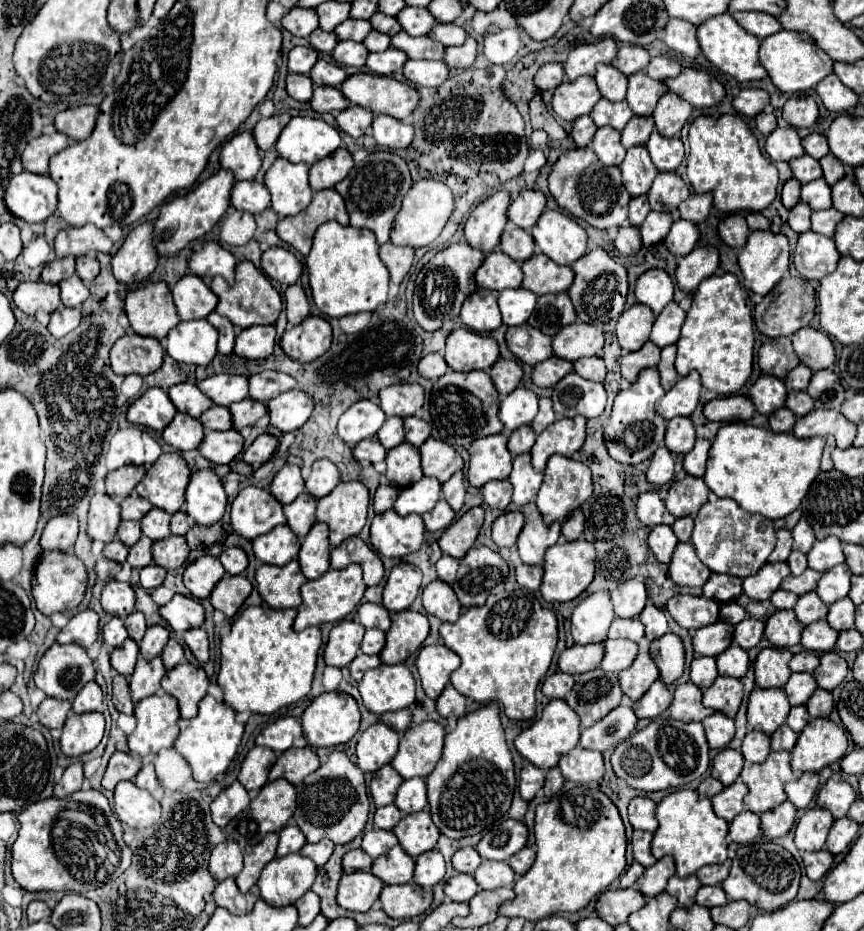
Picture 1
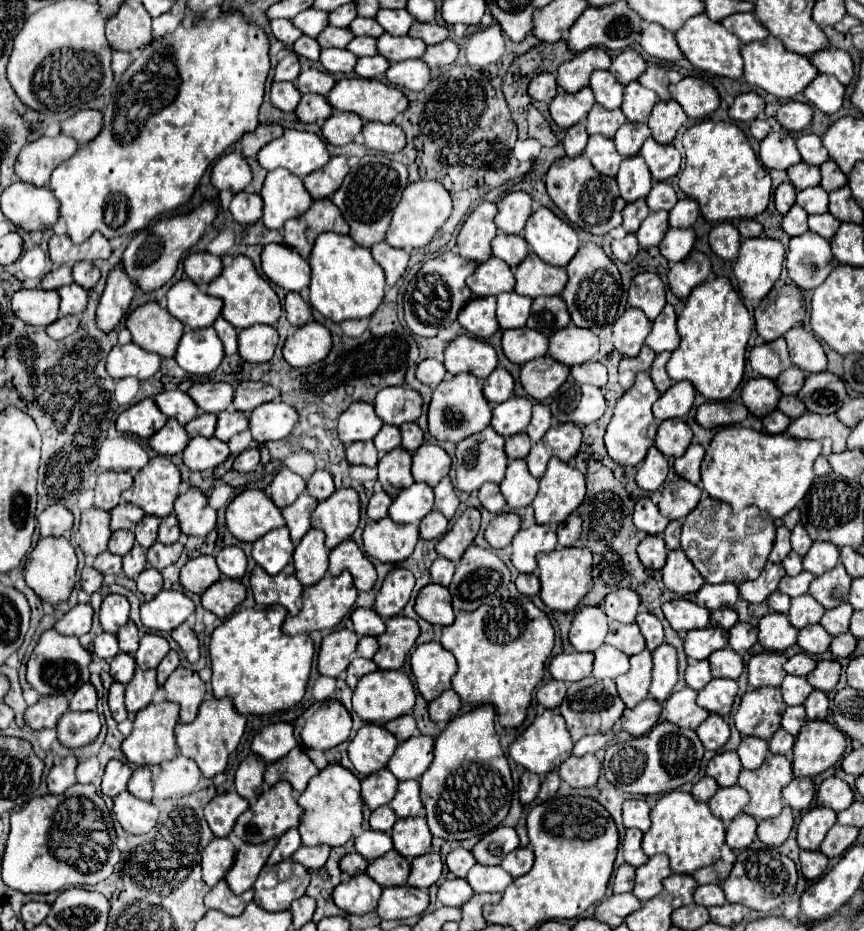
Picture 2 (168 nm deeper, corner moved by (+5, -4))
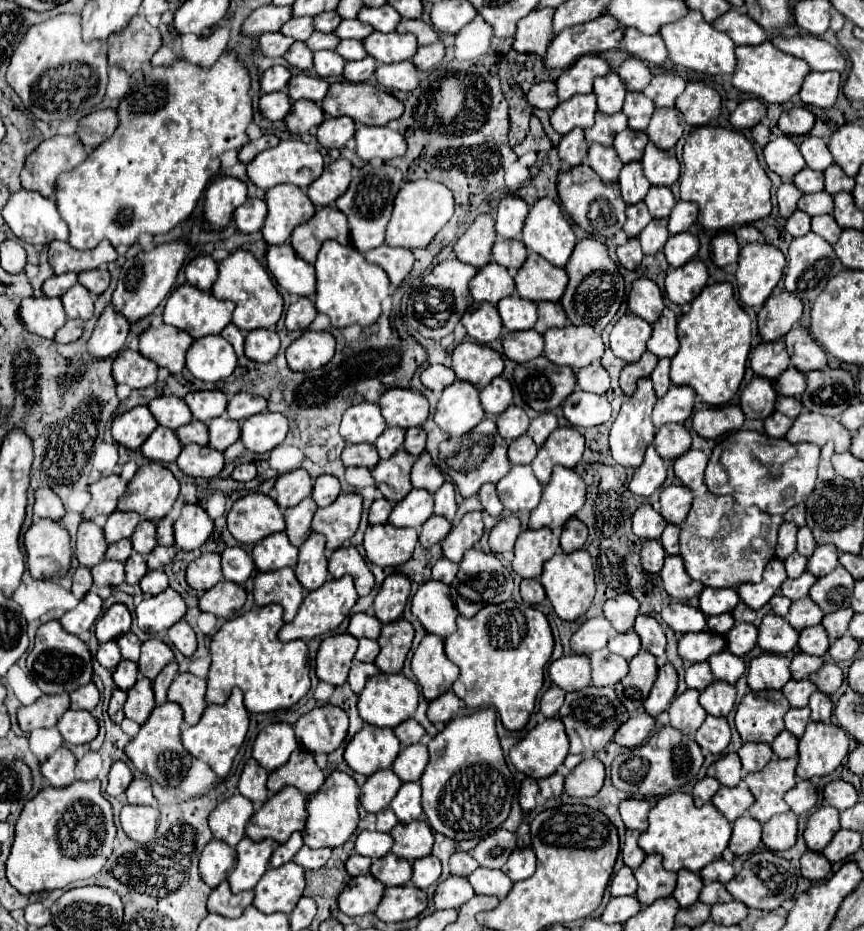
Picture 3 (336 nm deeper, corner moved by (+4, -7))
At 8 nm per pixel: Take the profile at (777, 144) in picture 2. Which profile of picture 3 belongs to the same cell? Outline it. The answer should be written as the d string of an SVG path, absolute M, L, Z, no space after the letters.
M787 135L769 141L763 149L763 155L767 167L785 181L793 179L805 167L805 159L799 153L799 147Z

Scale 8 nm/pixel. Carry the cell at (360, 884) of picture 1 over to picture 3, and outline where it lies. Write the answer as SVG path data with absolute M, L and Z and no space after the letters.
M373 875L353 877L339 895L339 909L345 915L373 913L383 897L383 891L385 887L373 879Z

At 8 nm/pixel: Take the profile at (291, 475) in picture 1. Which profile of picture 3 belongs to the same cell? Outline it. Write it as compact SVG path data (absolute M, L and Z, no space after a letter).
M295 469L295 471L279 475L279 479L275 481L275 489L277 489L277 505L285 509L309 497L313 483L305 469Z

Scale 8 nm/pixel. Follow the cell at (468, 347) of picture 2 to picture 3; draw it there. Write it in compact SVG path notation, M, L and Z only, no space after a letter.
M461 343L453 349L451 369L463 381L473 383L477 389L483 389L491 379L503 373L503 359L497 351L479 343Z

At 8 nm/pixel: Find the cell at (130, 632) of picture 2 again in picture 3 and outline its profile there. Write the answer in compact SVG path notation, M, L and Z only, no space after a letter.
M129 633L129 635L123 635L121 639L117 639L117 645L121 649L121 655L123 659L129 659L129 661L139 661L139 649L141 649L141 641L135 633Z

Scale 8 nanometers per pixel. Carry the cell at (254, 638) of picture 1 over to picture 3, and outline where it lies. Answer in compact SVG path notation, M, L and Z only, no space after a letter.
M277 603L251 609L221 625L211 639L211 667L207 675L207 703L225 703L233 687L243 691L251 713L289 709L309 691L309 667L305 641L281 643L277 633L283 625L283 607Z

